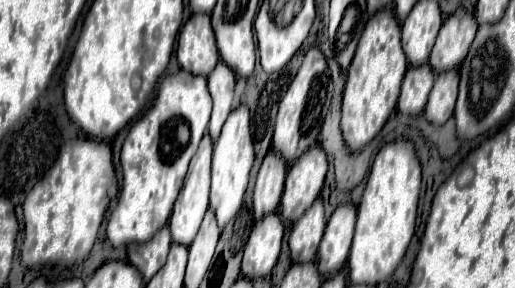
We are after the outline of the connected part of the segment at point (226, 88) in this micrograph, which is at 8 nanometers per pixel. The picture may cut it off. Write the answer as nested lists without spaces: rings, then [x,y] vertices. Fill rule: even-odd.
[[[219,60],[213,72],[207,76],[207,88],[213,100],[213,112],[209,120],[209,134],[213,142],[219,138],[225,118],[233,110],[233,86],[235,86],[235,72],[225,62]]]

